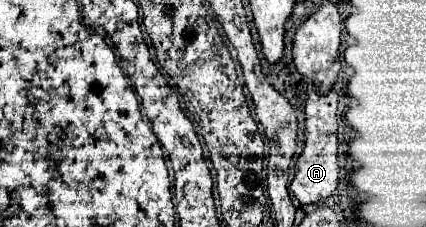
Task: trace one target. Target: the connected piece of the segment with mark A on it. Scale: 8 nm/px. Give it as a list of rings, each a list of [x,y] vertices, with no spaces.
[[[308,84],[308,102],[306,102],[306,144],[304,152],[296,160],[296,176],[292,180],[292,192],[302,206],[318,204],[320,200],[334,194],[338,178],[338,94],[332,90],[326,96],[320,96]]]

